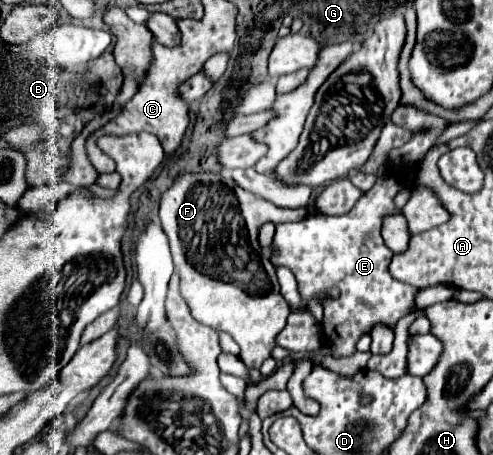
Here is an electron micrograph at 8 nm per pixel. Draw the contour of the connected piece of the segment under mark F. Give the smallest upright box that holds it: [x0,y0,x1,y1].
[160,171,308,369]

